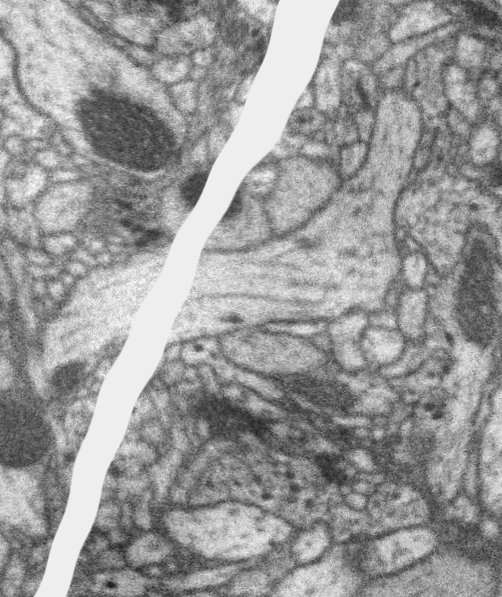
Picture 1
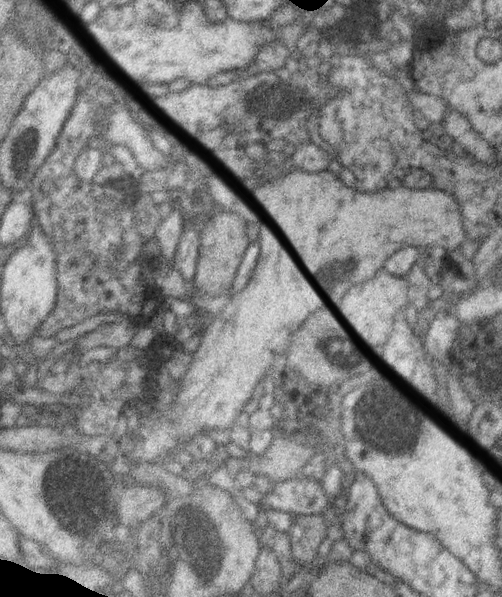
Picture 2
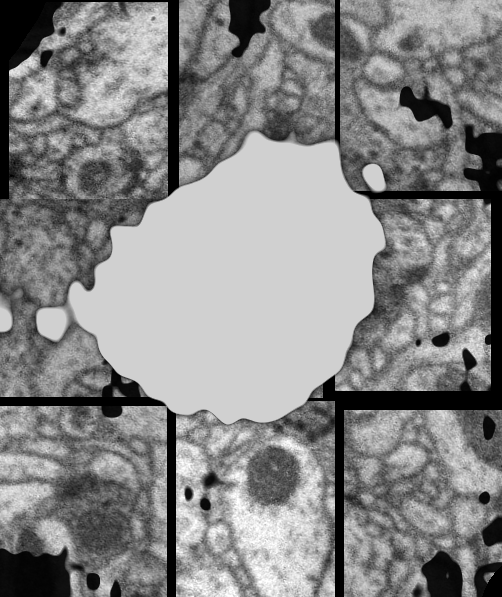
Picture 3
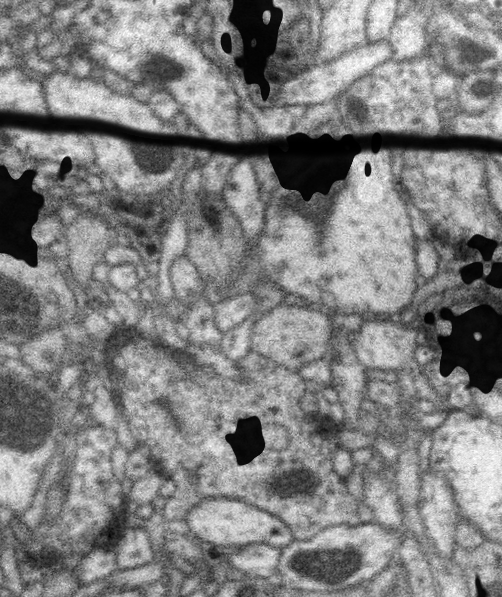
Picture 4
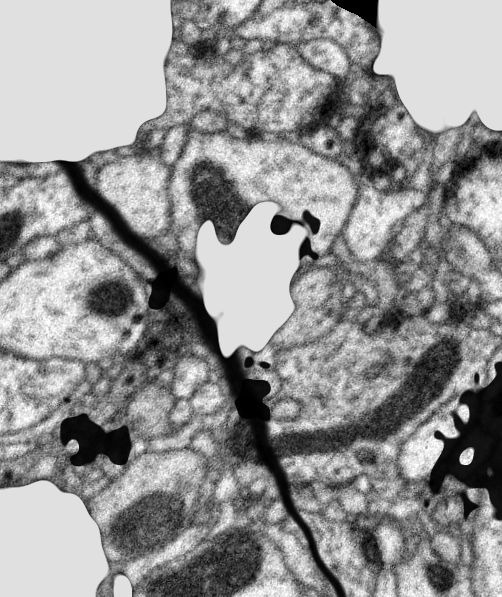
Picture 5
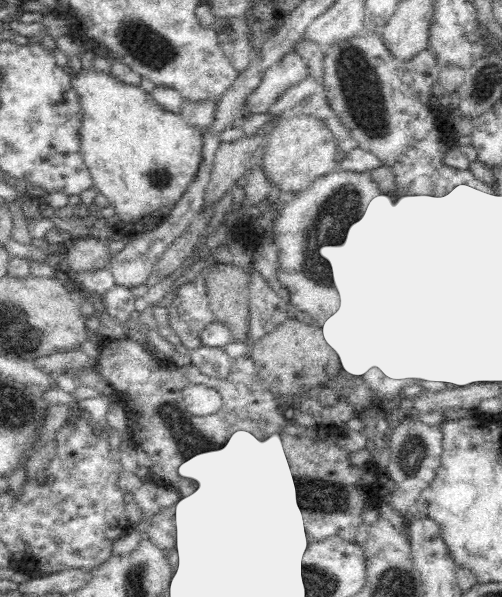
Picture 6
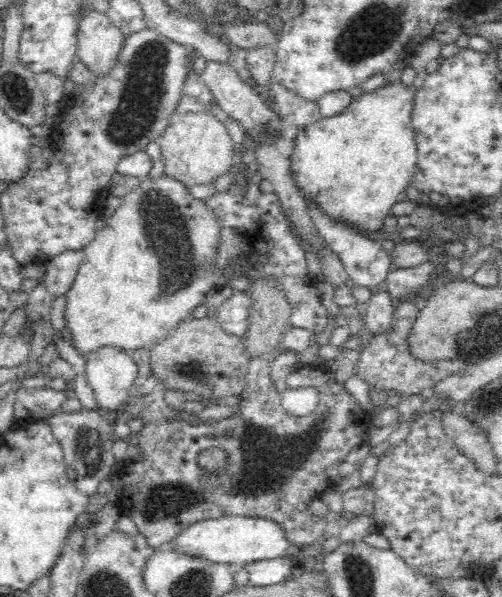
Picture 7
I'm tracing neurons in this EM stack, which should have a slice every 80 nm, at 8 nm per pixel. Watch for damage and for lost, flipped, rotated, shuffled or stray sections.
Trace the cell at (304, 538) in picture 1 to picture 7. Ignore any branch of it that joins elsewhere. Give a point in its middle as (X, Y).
(264, 573)

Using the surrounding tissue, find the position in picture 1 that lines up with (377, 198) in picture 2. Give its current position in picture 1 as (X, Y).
(395, 197)

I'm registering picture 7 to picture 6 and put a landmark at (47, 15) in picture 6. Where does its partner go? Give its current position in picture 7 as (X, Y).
(454, 15)

